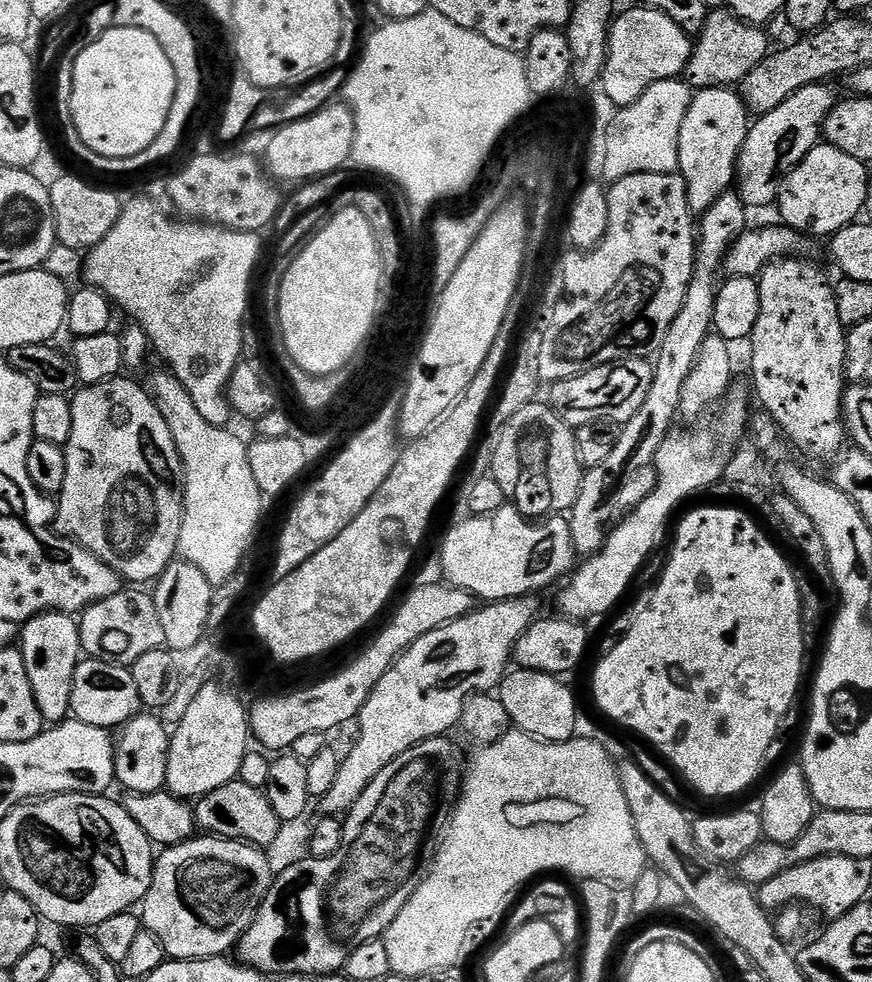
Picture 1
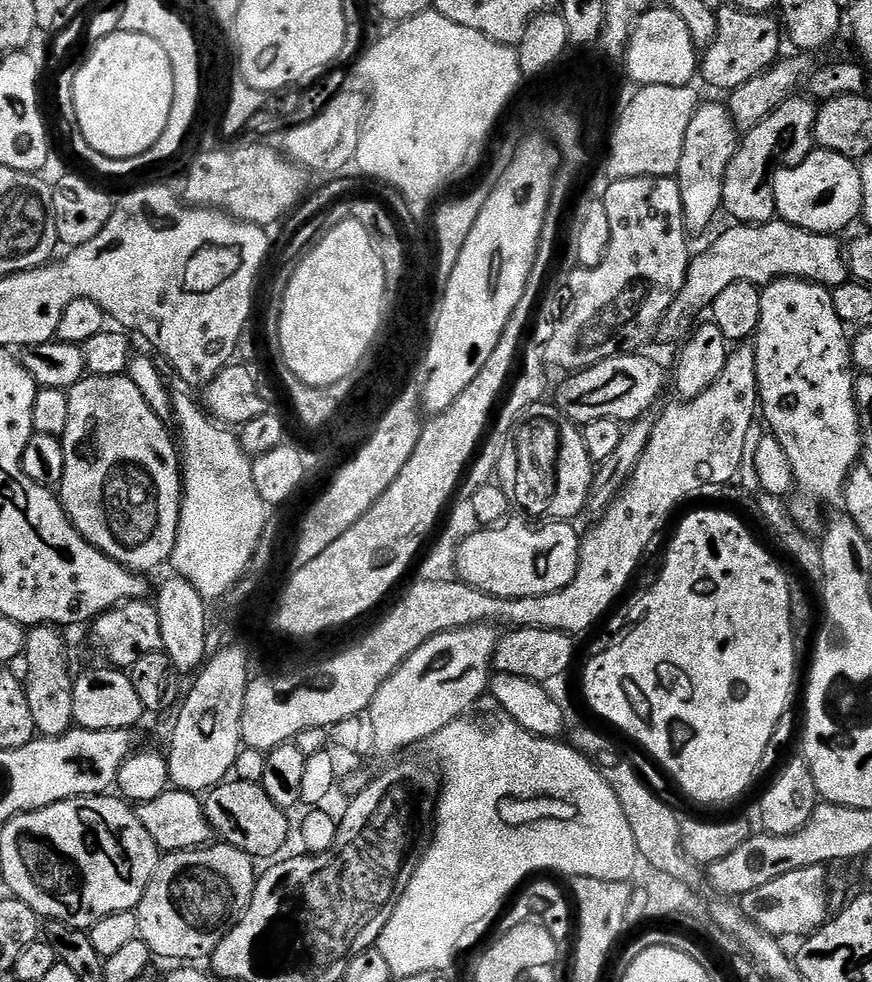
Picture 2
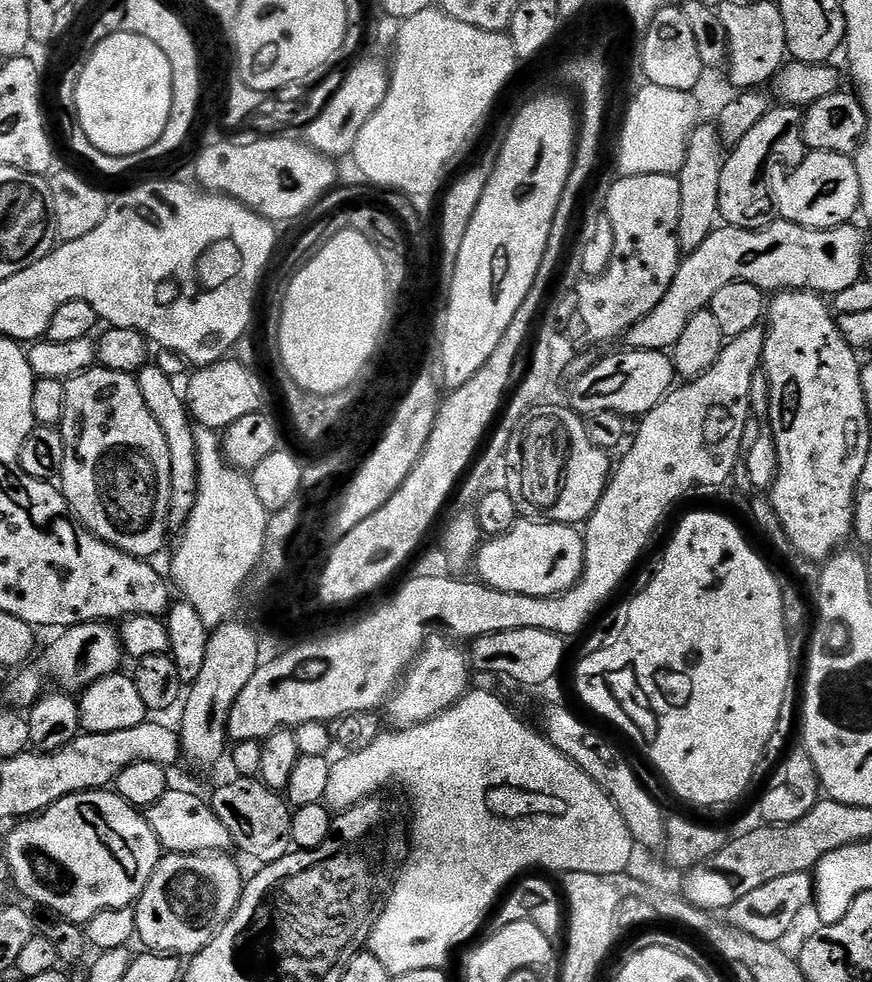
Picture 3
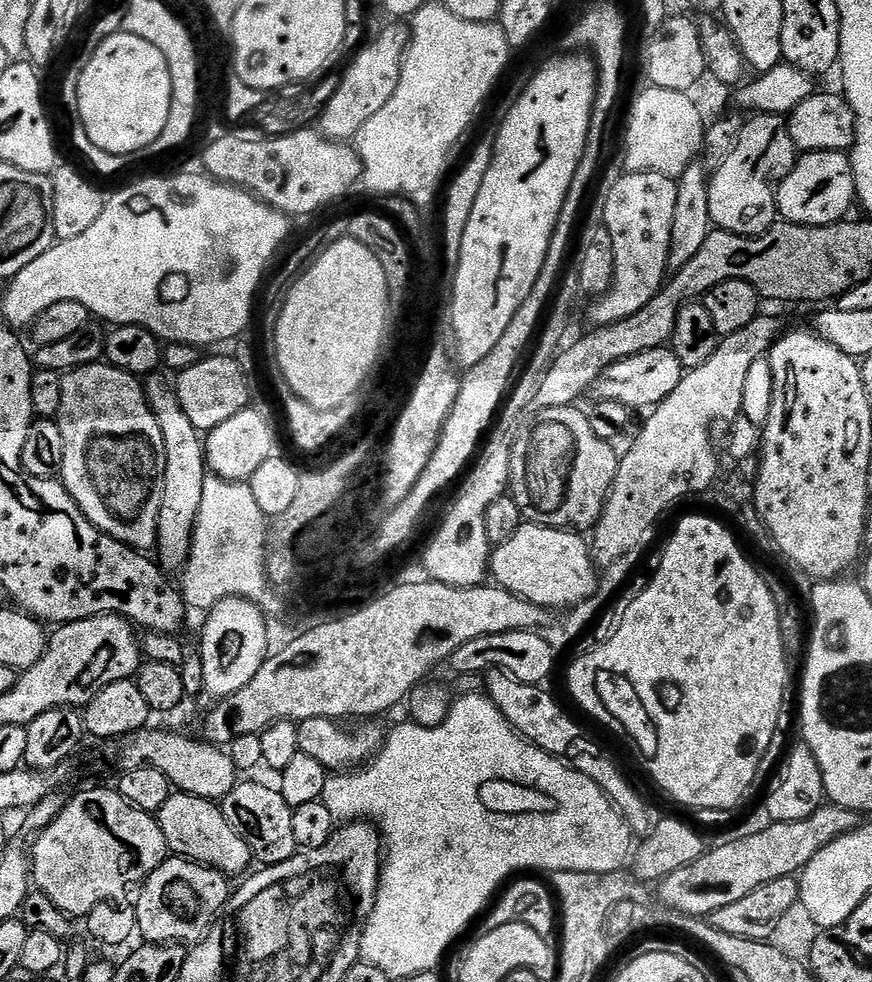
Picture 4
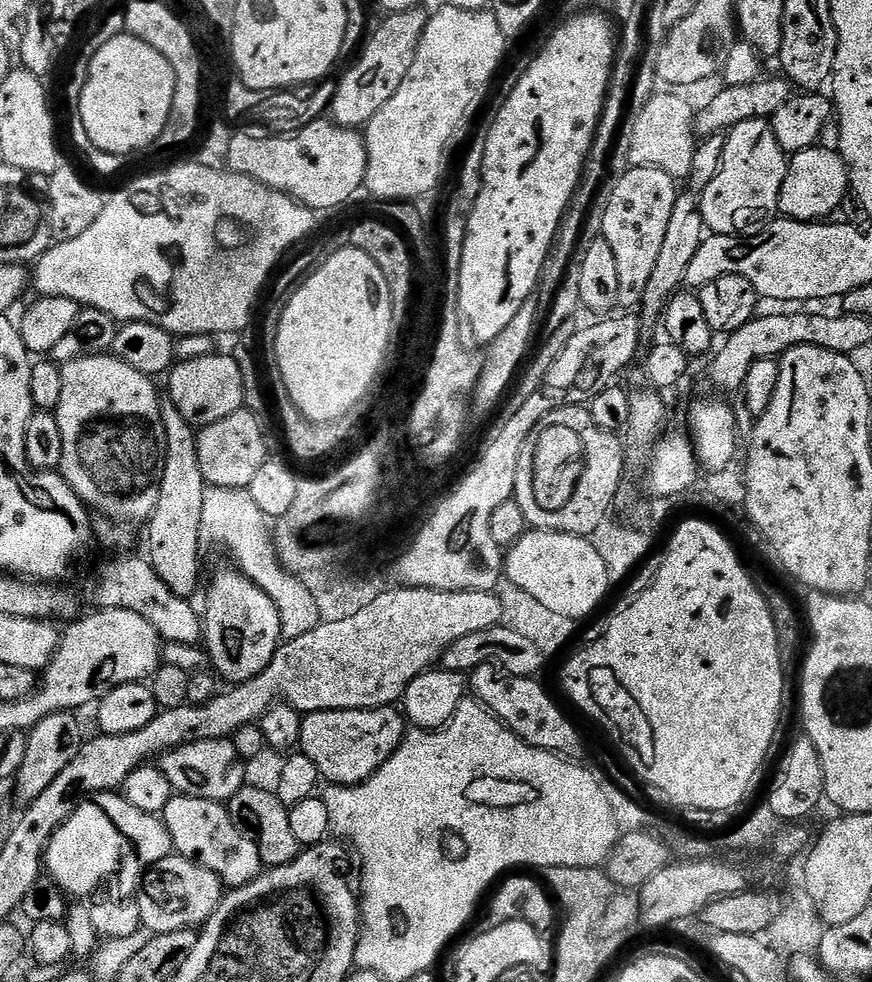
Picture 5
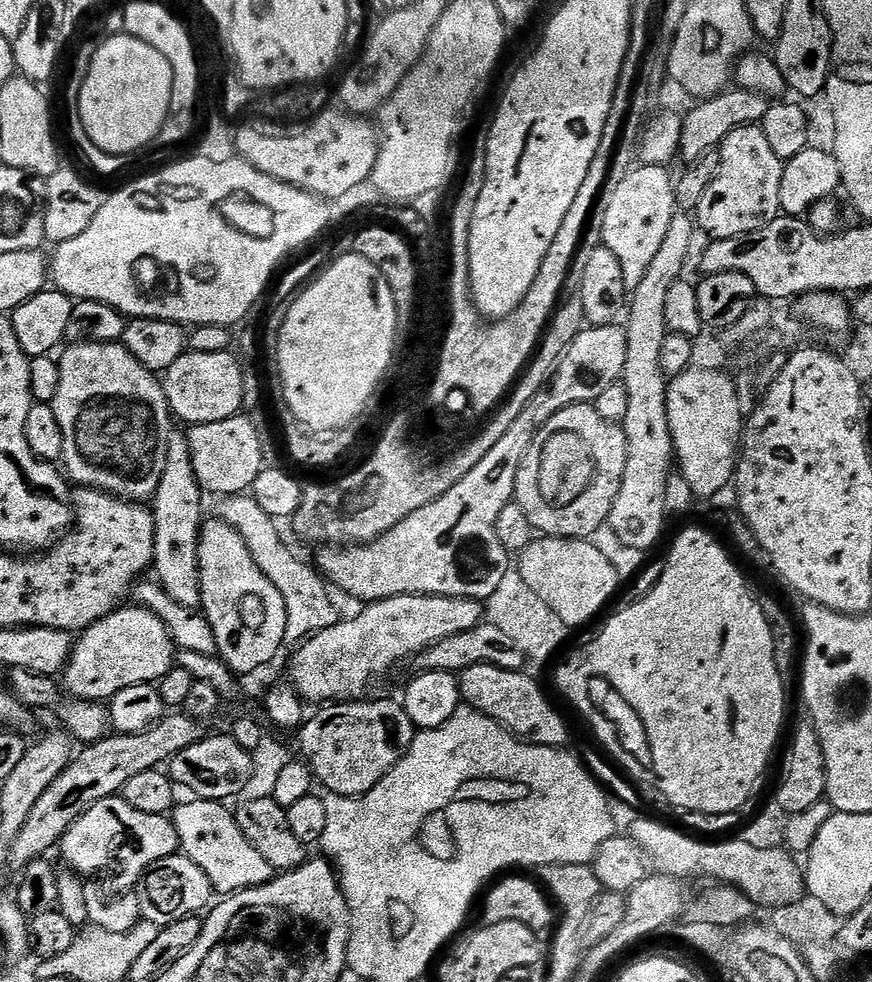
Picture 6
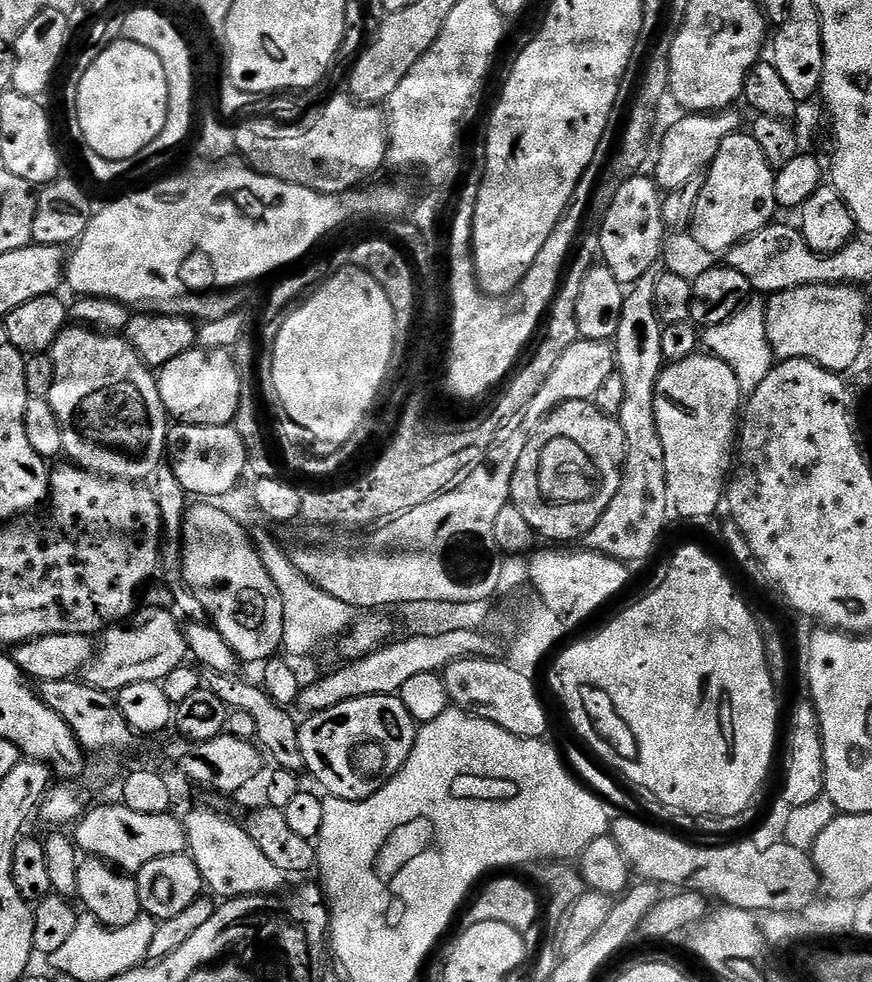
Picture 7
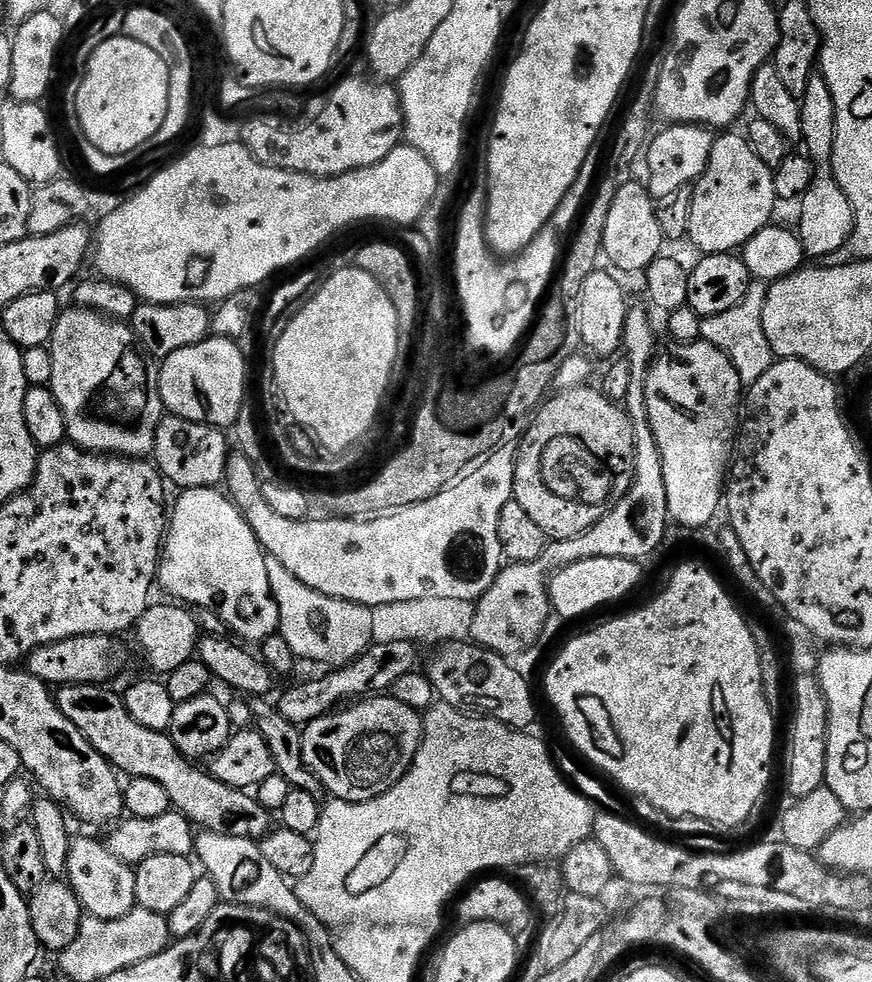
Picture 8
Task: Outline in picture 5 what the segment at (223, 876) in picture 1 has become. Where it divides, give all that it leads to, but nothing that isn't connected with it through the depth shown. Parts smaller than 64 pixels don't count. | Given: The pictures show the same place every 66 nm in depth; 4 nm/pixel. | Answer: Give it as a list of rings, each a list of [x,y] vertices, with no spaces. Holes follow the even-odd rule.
[[[175,854],[147,869],[140,893],[134,903],[140,911],[141,925],[152,934],[170,934],[178,930],[199,929],[214,914],[222,899],[222,885],[218,877],[202,866]]]

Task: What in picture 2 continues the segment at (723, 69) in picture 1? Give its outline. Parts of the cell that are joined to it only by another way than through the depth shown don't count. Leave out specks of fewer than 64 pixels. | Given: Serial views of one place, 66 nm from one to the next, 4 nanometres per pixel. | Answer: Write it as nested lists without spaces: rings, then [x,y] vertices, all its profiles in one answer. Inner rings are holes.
[[[722,7],[716,13],[718,34],[716,43],[703,53],[698,64],[698,72],[712,88],[721,88],[724,94],[742,86],[742,82],[750,82],[758,74],[776,63],[780,52],[780,36],[782,40],[782,24],[775,15],[763,12],[744,12],[740,8]]]

